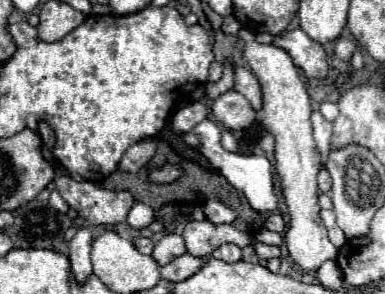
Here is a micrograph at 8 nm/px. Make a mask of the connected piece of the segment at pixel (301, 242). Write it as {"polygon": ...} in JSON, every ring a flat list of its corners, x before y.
{"polygon":[[242,28,238,32,238,36,246,42,244,56,262,86,262,120,260,120,260,124,276,140,274,168,280,176,282,196,284,196,284,202,288,206,288,216,290,216,290,226,286,230,284,242,288,246,292,260,304,272,316,272,326,260,336,258,338,248,330,242,328,230,320,218,316,176,318,176,318,160,322,162,322,156,320,156,320,150,316,148,316,142,312,136,310,98,308,98,306,86,300,78,300,72,294,66,294,62,286,50,276,48,272,44,258,44,254,40,254,34,246,28]]}

